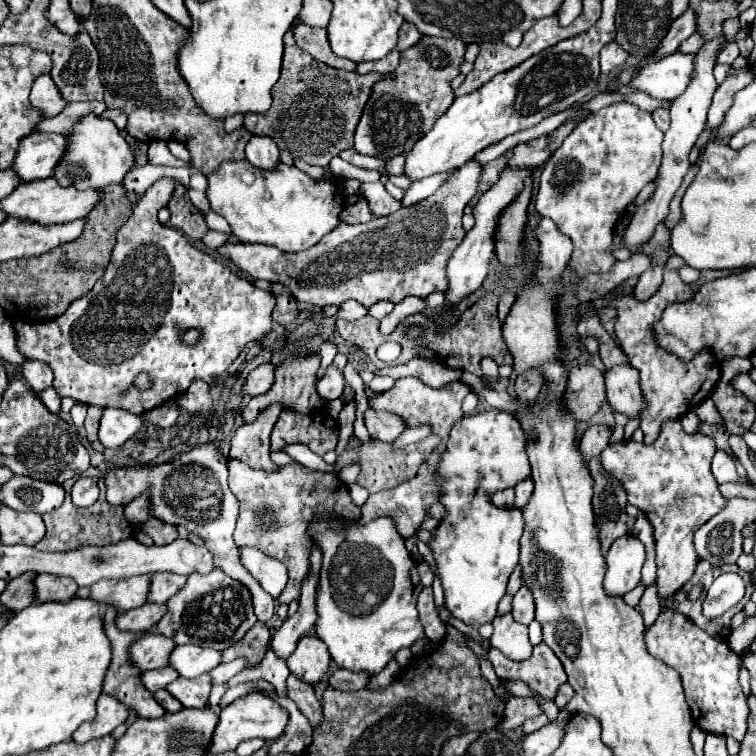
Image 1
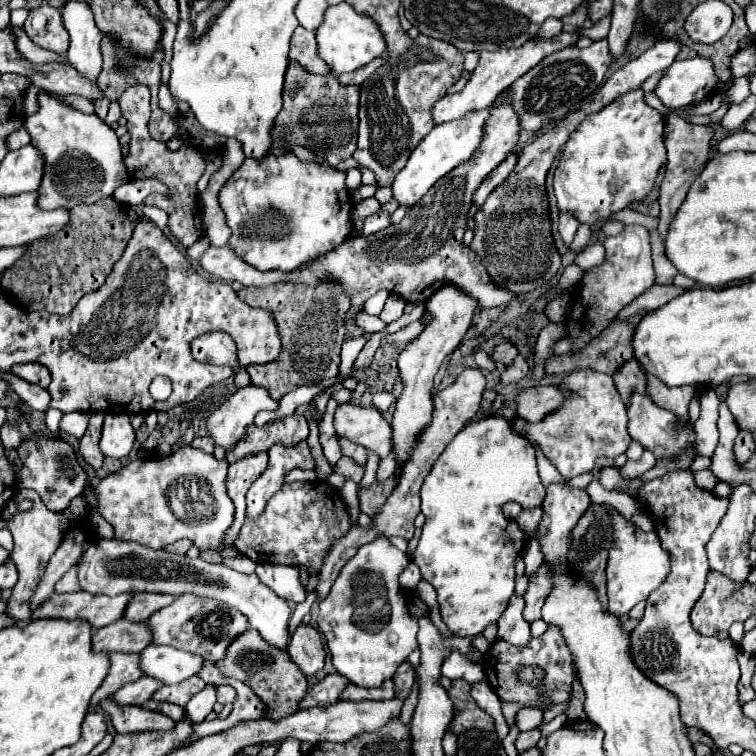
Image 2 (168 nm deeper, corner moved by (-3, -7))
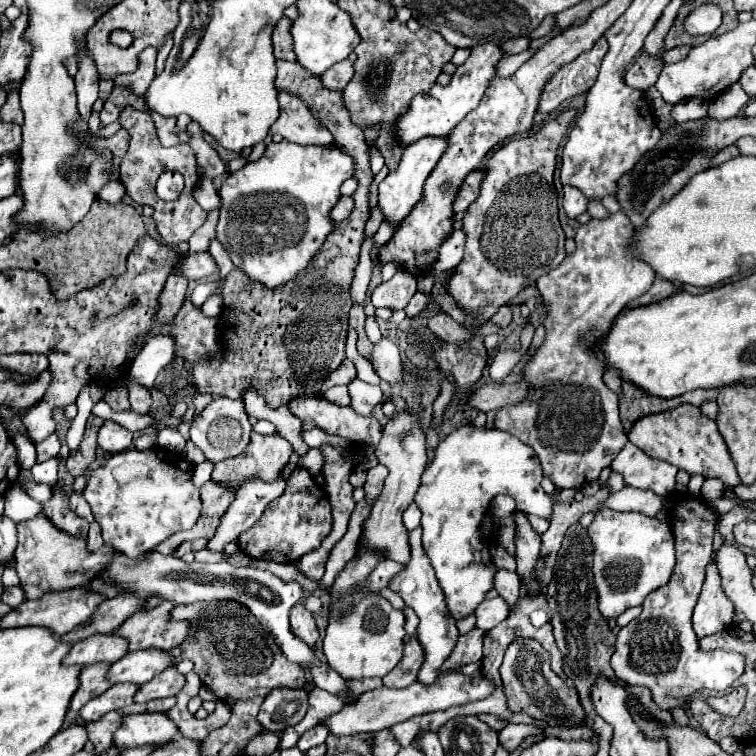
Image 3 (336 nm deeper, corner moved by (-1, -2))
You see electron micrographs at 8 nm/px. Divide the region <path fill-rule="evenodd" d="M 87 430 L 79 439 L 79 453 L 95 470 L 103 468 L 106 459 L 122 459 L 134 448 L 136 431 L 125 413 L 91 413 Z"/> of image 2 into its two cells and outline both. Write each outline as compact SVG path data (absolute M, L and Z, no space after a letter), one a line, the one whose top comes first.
M91 413L91 418L87 430L83 437L79 439L79 453L84 461L93 466L95 470L103 468L106 464L106 458L100 450L100 434L102 434L102 424L104 415L102 413Z
M105 414L99 442L104 457L106 459L122 459L128 456L134 448L135 433L128 414Z

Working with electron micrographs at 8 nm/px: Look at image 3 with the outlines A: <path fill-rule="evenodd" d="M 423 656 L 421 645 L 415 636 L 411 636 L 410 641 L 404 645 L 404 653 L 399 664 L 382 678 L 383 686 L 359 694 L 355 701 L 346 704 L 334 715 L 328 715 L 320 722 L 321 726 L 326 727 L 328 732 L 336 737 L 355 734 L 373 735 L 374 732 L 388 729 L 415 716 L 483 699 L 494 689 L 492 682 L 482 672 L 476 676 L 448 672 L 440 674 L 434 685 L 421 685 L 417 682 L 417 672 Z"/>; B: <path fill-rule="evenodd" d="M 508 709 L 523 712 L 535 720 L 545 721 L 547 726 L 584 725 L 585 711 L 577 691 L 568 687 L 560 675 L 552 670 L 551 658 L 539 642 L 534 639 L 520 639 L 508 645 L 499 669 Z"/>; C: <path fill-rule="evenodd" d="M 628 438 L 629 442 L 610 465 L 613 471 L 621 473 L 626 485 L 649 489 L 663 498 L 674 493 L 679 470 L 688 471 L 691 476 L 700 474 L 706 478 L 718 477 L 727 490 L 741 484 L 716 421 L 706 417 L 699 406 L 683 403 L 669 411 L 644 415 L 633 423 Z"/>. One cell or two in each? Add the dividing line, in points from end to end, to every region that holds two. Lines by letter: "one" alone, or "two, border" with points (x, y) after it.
A: two, border (416, 682), (402, 688), (383, 686)
B: one
C: two, border (629, 441), (638, 446), (648, 456), (674, 464), (679, 469)

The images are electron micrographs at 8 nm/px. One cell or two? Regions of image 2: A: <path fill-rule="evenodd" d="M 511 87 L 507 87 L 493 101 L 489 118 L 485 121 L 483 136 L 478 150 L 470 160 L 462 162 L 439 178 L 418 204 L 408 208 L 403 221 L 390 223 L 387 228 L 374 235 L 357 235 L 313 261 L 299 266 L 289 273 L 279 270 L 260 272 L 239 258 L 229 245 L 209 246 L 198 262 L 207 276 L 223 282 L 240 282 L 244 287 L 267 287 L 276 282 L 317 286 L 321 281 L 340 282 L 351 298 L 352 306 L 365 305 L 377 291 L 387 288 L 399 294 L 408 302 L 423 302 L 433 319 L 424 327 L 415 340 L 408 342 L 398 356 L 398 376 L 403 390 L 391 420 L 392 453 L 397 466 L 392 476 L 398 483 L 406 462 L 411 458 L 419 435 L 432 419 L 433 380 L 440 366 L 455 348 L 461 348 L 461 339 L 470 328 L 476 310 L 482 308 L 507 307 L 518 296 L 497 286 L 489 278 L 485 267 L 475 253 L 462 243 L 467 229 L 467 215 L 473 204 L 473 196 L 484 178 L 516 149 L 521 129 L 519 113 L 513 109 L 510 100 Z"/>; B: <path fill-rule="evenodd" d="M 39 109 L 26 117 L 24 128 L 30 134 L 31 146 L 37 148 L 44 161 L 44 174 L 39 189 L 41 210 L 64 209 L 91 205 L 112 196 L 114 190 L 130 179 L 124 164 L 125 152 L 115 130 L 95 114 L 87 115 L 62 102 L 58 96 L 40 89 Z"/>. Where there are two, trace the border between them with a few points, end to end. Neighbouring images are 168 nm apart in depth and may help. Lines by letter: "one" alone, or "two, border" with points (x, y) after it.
A: two, border (424, 303), (439, 287), (453, 283), (469, 293), (480, 306)
B: one

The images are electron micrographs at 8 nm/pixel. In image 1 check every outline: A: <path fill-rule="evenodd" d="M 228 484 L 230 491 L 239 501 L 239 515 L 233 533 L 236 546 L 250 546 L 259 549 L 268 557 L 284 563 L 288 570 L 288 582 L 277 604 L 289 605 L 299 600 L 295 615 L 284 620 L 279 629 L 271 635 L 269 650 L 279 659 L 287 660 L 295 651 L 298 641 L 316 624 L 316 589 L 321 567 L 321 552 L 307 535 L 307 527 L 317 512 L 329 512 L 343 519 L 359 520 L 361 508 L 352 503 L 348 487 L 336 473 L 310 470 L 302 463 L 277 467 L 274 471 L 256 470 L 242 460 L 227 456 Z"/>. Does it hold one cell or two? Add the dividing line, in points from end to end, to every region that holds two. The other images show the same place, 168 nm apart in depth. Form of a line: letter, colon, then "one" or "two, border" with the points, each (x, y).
A: two, border (312, 545), (309, 555), (310, 568), (307, 576), (301, 583), (299, 599)

